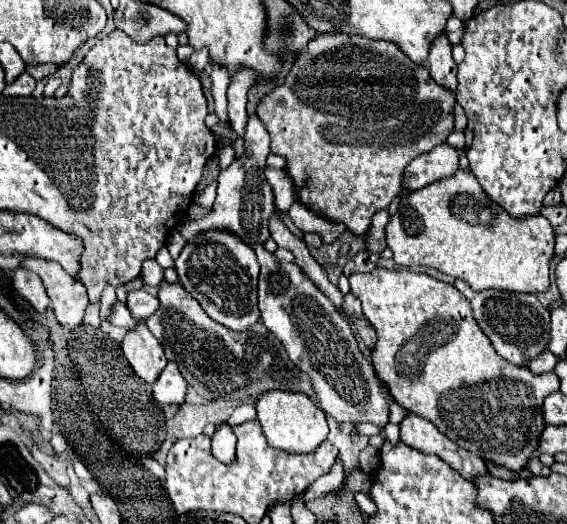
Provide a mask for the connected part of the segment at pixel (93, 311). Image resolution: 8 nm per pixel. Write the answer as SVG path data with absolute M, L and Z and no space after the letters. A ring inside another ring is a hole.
M100 301L94 304L89 304L85 311L83 323L93 326L95 328L99 328L101 324L99 310L100 310Z

